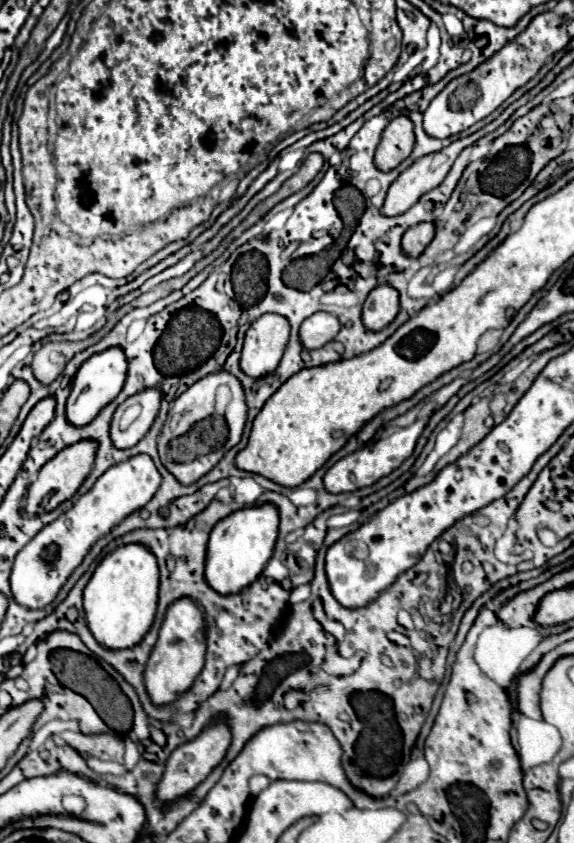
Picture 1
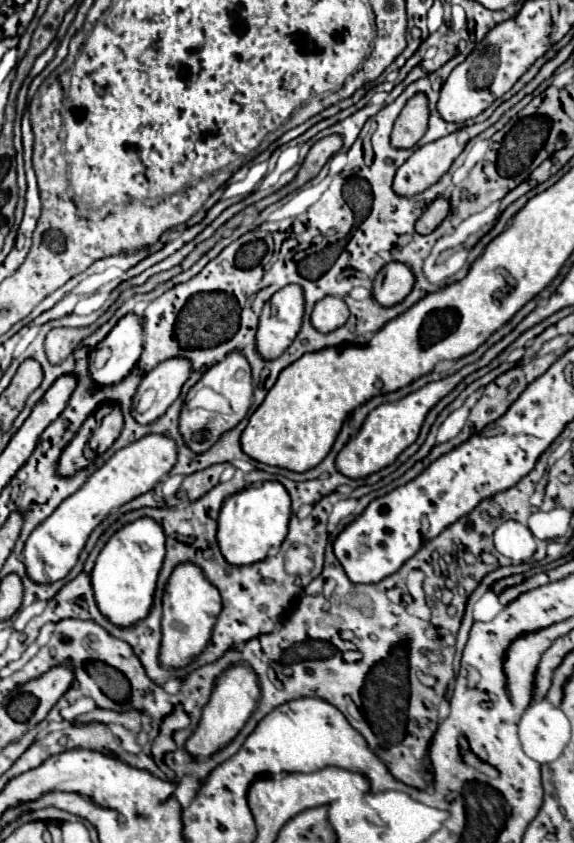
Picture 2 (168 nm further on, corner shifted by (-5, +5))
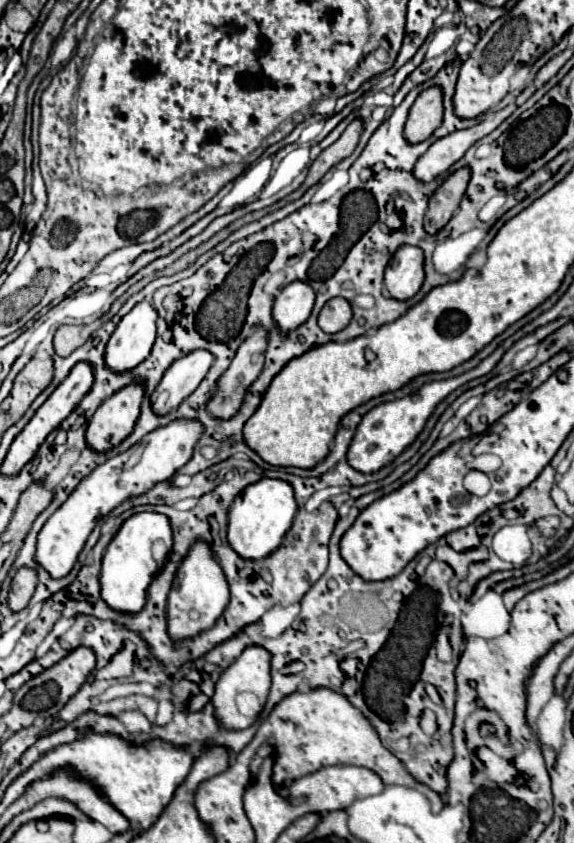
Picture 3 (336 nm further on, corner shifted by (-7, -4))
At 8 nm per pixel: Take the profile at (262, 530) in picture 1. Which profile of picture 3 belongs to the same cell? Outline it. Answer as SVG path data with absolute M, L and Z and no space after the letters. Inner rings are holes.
M261 479L243 493L239 493L229 509L229 529L227 529L227 541L231 549L241 555L243 559L263 559L271 555L283 541L287 529L293 523L297 511L297 503L293 497L293 489L287 481L279 479Z

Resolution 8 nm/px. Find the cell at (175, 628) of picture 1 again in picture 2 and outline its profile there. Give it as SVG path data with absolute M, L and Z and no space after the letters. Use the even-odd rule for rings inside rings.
M181 562L167 580L163 594L163 618L161 618L161 664L181 668L187 666L209 642L215 620L221 612L219 590L205 578L203 570L193 562Z

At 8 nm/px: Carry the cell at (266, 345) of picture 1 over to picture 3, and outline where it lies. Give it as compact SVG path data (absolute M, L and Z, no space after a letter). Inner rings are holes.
M293 281L281 289L273 305L273 319L279 327L279 333L287 335L303 325L311 315L313 303L315 293L305 281Z

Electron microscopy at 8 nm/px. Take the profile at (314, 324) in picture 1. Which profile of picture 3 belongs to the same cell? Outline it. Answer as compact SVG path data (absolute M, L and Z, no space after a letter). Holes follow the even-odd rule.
M335 297L335 299L327 301L327 305L323 305L323 309L319 313L319 327L325 333L337 333L349 325L351 317L353 317L351 305L347 301L343 301L341 297Z

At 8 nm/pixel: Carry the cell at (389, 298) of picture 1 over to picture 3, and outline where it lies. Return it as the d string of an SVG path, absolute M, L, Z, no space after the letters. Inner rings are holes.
M403 245L385 269L385 289L391 299L407 301L423 285L423 251Z

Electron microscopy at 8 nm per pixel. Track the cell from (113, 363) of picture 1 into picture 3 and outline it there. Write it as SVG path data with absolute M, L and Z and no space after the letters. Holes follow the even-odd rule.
M137 303L113 331L105 349L105 365L115 373L127 373L145 361L155 343L155 321L157 313L151 303Z

